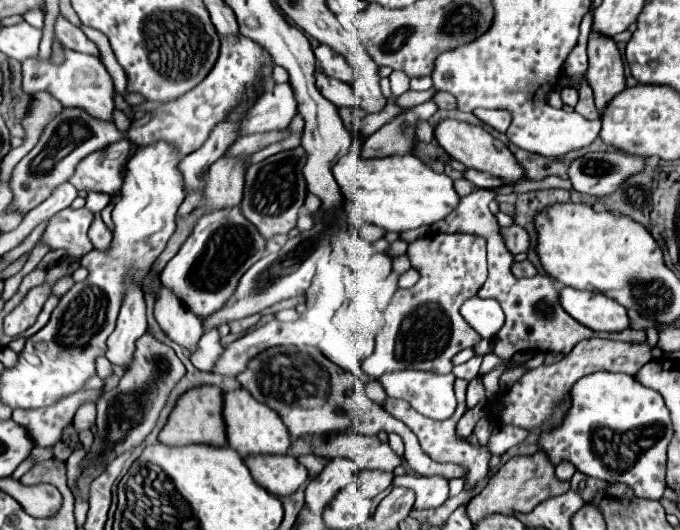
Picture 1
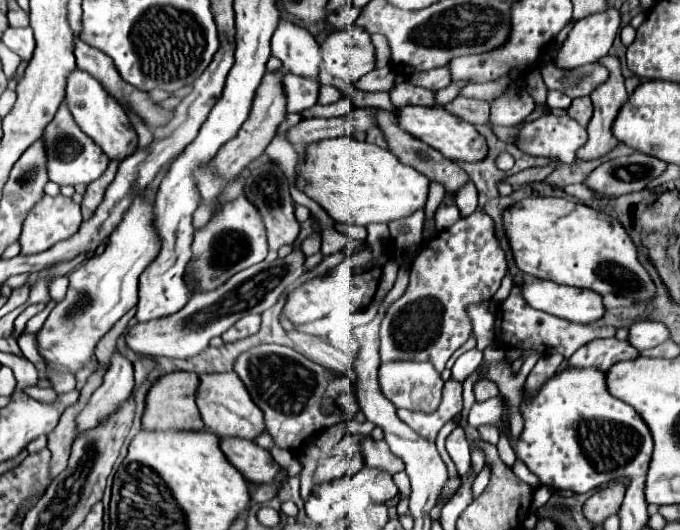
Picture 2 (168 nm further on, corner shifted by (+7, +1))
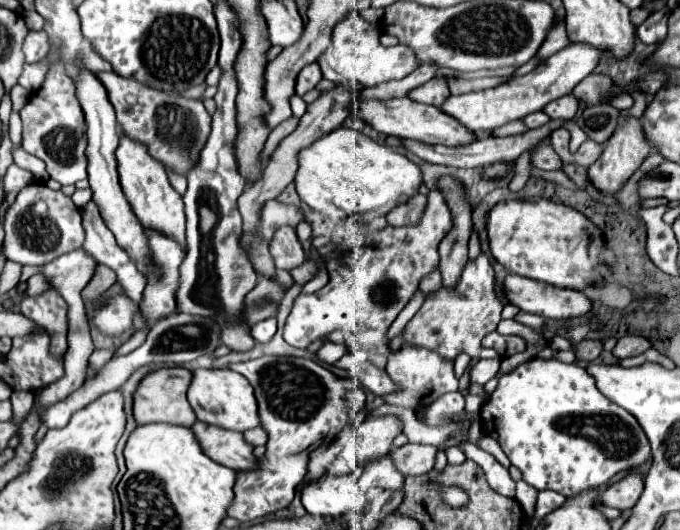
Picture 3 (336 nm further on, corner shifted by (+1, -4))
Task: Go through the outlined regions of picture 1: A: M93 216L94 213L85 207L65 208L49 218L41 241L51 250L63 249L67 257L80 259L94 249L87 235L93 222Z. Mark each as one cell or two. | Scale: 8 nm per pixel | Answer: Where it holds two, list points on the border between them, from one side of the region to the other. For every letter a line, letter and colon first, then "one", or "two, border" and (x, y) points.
A: one

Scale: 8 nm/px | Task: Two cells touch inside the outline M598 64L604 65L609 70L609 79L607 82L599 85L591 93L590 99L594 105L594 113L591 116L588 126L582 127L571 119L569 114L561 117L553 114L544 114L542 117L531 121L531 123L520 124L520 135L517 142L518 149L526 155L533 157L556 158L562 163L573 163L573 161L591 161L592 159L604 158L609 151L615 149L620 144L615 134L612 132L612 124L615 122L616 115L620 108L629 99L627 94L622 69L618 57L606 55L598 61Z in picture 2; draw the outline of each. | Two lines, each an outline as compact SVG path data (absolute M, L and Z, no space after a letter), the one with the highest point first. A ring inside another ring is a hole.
M606 55L598 61L598 64L604 65L609 70L609 79L607 82L599 85L591 93L590 99L594 105L594 113L591 116L586 131L588 133L587 142L582 147L579 147L576 152L576 157L580 161L591 161L592 159L604 158L609 151L615 149L620 144L615 134L612 132L612 124L615 122L616 115L619 114L620 108L623 108L624 103L629 99L627 94L624 79L622 76L622 69L620 69L620 61L618 57Z
M549 113L531 123L520 124L516 145L526 155L556 158L565 164L578 162L576 152L587 138L586 128L571 119L569 114L559 117Z

